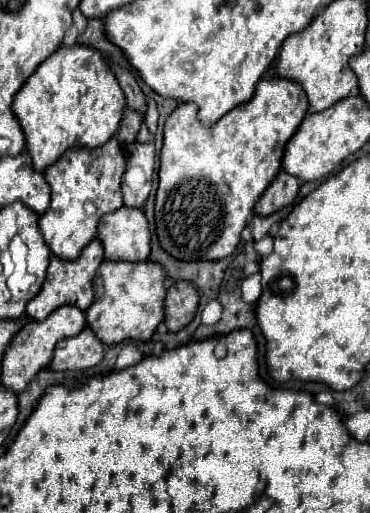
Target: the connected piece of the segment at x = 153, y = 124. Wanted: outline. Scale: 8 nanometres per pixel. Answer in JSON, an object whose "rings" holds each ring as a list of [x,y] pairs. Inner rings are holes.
{"rings":[[[148,100],[148,112],[146,112],[144,123],[152,134],[156,134],[158,127],[158,108],[154,100]]]}

